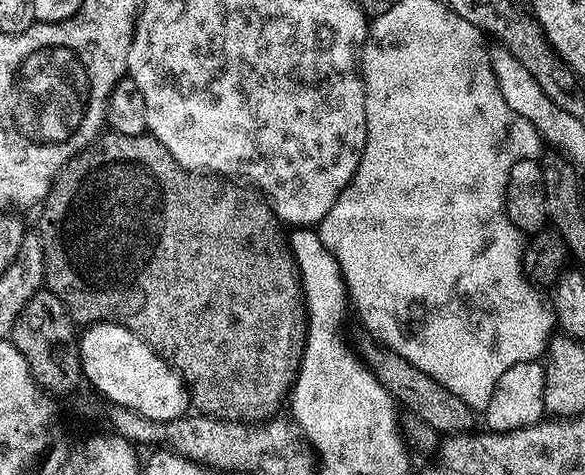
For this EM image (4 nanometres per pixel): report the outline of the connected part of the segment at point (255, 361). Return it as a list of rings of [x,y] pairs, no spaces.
[[[104,132],[97,137],[95,142],[92,142],[80,153],[71,158],[64,167],[61,168],[60,173],[57,174],[56,179],[52,181],[51,188],[48,189],[48,194],[45,196],[40,210],[40,227],[38,233],[42,240],[42,248],[44,249],[44,286],[51,291],[54,296],[58,298],[65,305],[69,316],[74,323],[81,324],[95,324],[97,322],[117,322],[119,326],[126,327],[130,332],[134,332],[134,336],[138,336],[144,343],[148,345],[155,354],[160,354],[166,361],[172,365],[176,370],[180,371],[180,375],[184,377],[184,385],[190,391],[190,402],[193,407],[201,414],[208,414],[212,418],[224,418],[228,422],[241,422],[249,424],[249,422],[264,422],[267,423],[269,419],[277,413],[276,410],[280,405],[285,405],[286,399],[289,397],[292,384],[296,381],[296,374],[300,371],[300,361],[304,355],[304,345],[308,339],[308,312],[305,310],[272,310],[272,280],[266,278],[238,278],[236,274],[232,274],[232,270],[226,270],[226,274],[222,276],[222,242],[220,240],[212,240],[210,238],[210,230],[204,230],[204,234],[208,236],[204,240],[204,244],[198,240],[198,218],[194,218],[194,200],[190,200],[190,184],[182,184],[182,164],[178,164],[178,160],[174,160],[174,156],[170,156],[170,152],[157,138],[153,138],[151,134],[145,132],[138,136],[122,136],[121,134],[113,134],[111,132]]]

